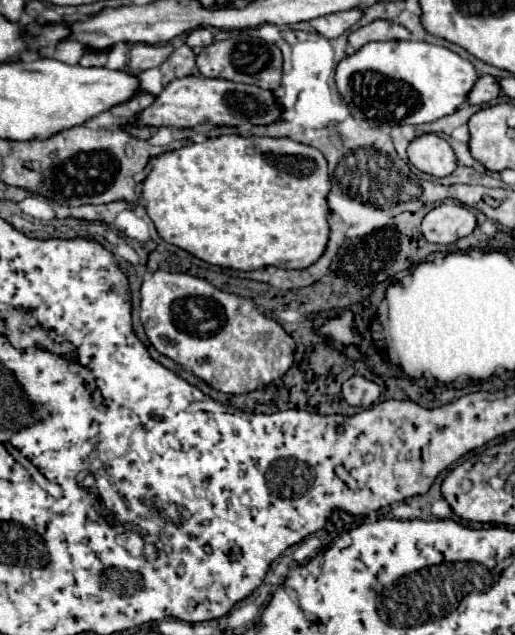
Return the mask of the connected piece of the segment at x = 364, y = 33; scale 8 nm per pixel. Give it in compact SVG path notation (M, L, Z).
M375 20L373 24L369 26L363 26L359 28L357 32L351 32L349 34L349 44L359 50L363 48L363 44L369 44L369 42L385 42L385 40L409 40L411 34L407 28L403 28L401 24L397 22L391 22L391 20Z

